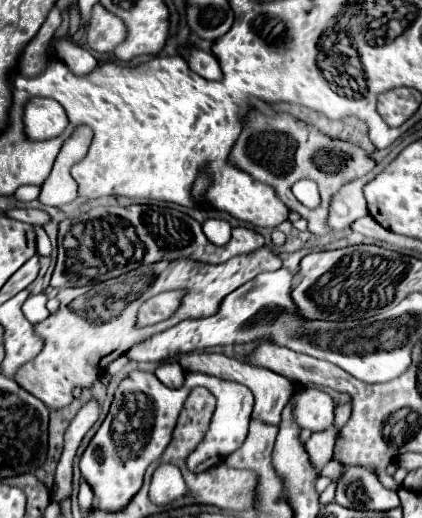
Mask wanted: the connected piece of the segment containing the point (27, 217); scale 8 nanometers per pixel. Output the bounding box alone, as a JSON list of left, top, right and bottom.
[4,208,50,226]

